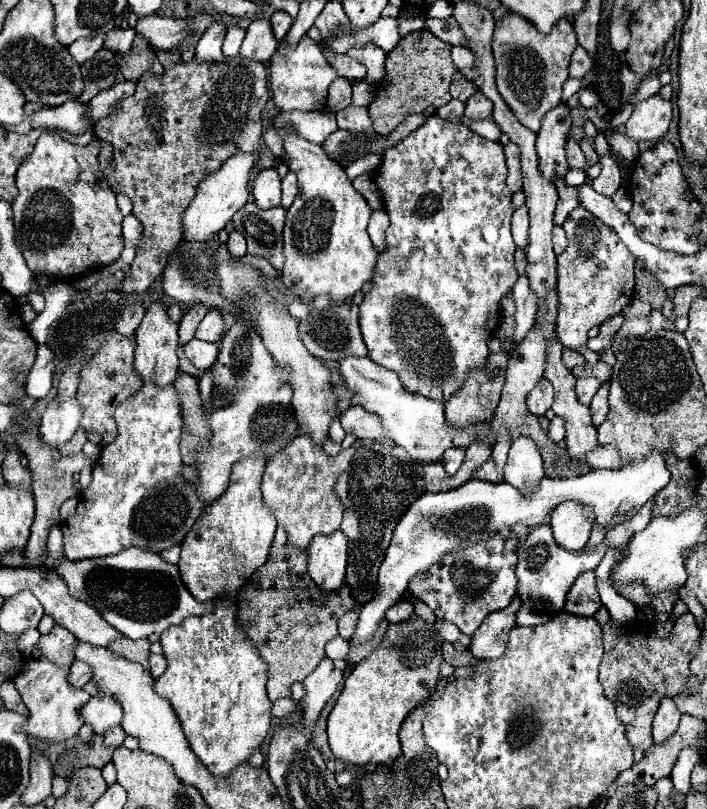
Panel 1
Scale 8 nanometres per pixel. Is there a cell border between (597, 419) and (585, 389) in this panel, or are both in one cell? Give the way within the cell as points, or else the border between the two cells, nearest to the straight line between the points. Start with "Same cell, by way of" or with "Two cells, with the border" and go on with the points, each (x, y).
Two cells, with the border (590, 407), (590, 404), (592, 403), (592, 400), (594, 399), (596, 392), (600, 390), (603, 383)

